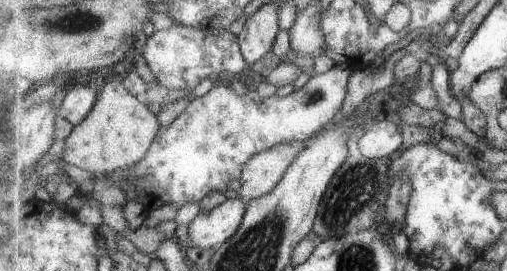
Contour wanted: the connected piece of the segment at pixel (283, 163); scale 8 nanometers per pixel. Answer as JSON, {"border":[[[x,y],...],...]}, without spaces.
{"border":[[[309,141],[276,145],[250,158],[239,178],[239,198],[249,203],[274,191]]]}

